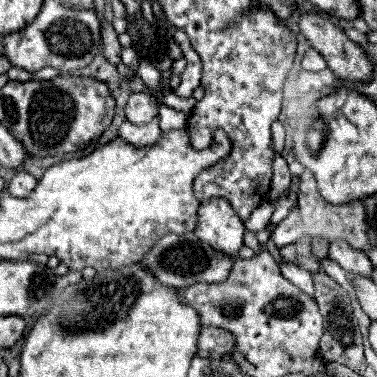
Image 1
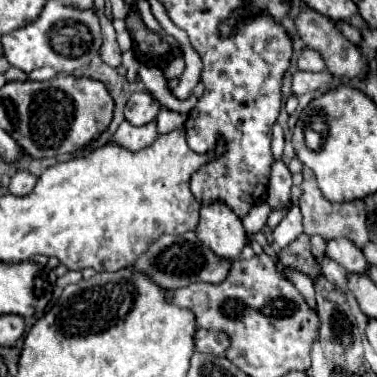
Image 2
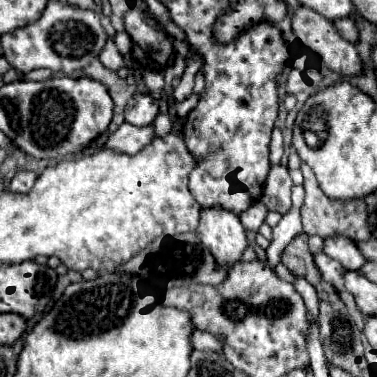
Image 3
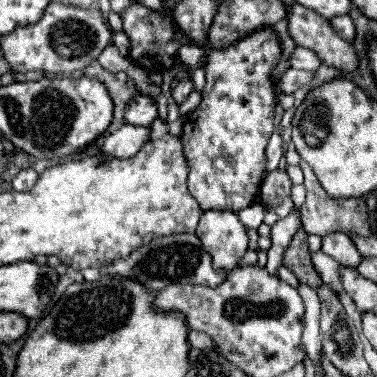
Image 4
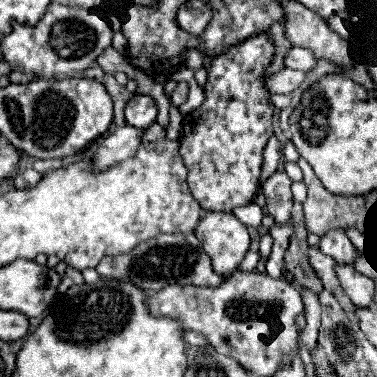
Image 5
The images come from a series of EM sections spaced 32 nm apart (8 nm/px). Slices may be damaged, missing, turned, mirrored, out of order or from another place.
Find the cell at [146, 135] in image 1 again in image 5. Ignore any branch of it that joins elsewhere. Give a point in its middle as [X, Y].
[119, 148]

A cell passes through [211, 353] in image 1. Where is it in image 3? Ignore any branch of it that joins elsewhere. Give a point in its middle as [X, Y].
[201, 340]

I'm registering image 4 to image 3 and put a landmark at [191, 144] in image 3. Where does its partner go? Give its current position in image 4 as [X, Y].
[191, 144]

